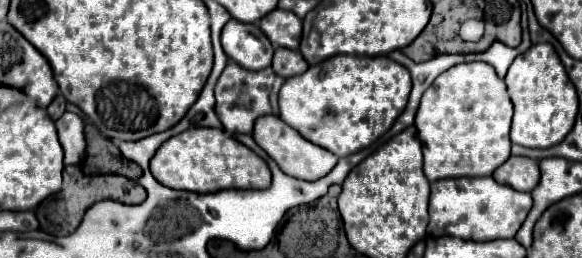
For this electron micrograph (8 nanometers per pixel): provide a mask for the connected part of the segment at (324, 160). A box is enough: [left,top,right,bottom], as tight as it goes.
[253,115,339,181]

